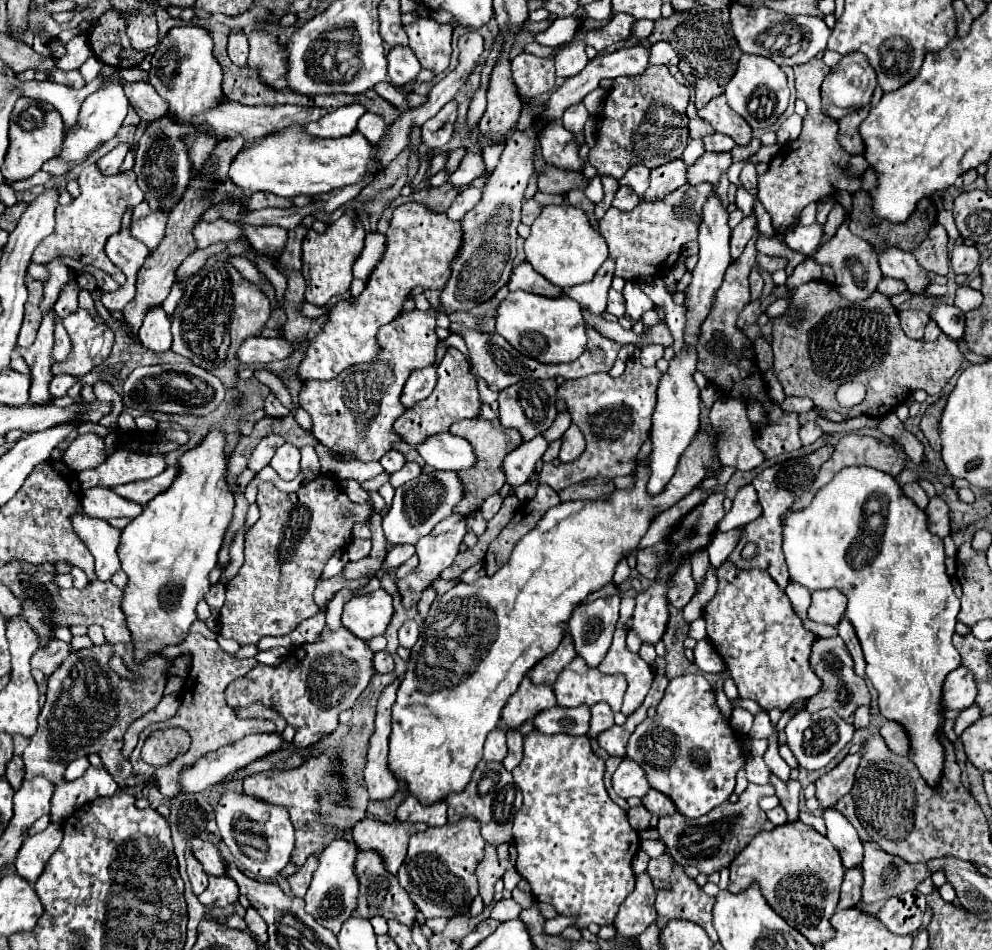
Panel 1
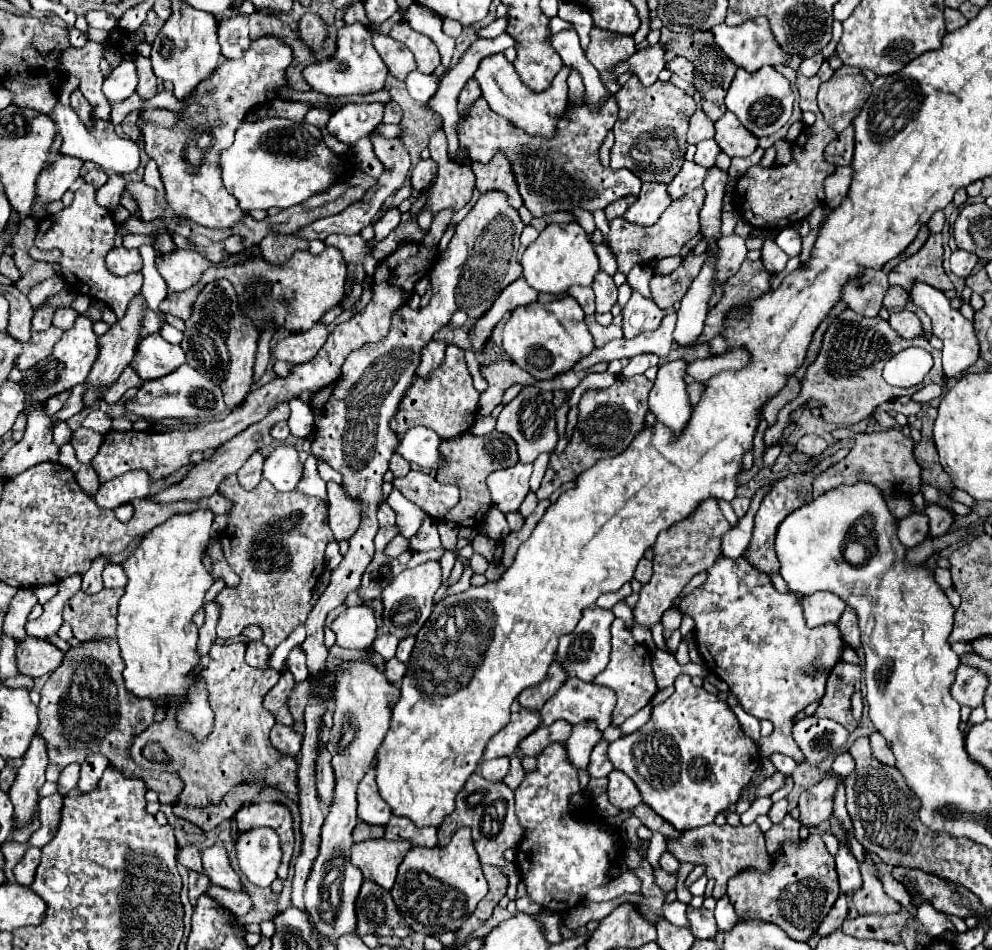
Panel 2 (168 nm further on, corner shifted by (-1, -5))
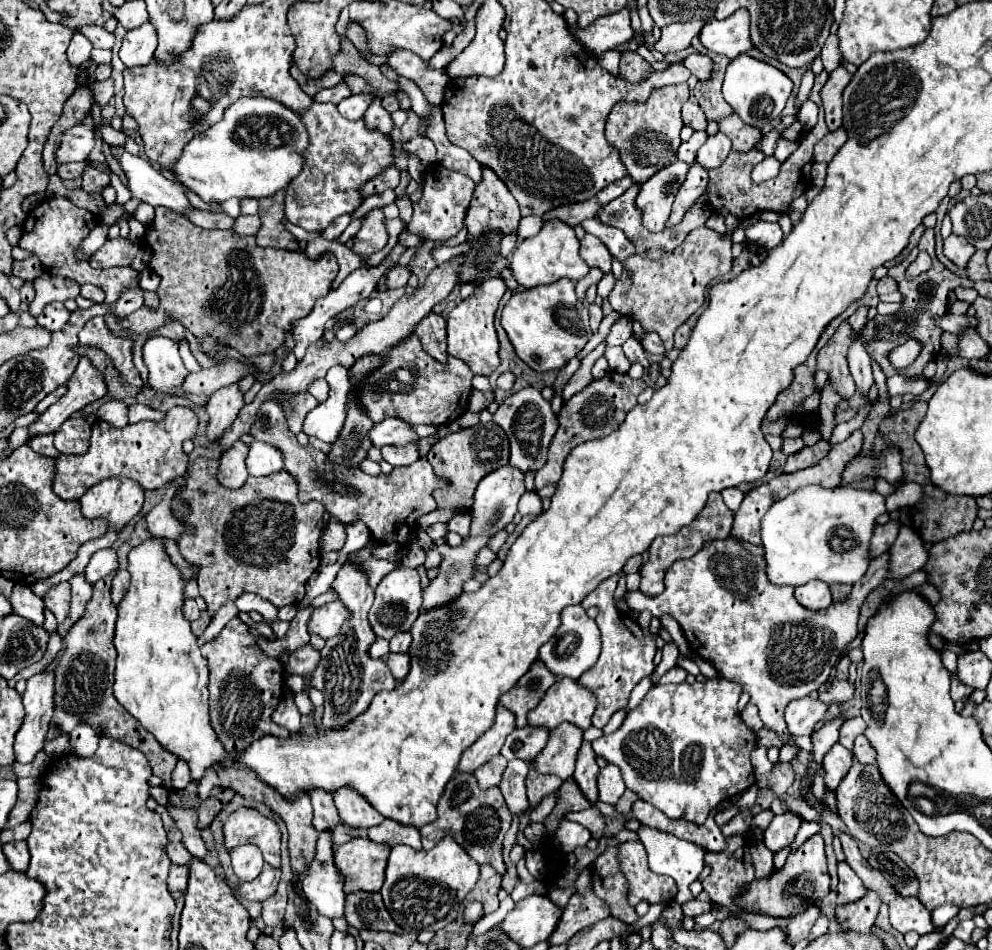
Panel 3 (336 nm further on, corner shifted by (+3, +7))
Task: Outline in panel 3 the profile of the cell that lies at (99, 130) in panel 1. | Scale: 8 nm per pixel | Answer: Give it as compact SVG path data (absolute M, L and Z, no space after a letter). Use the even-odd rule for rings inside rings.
M143 23L141 27L127 31L123 45L119 49L119 59L125 67L139 67L147 65L153 59L153 53L157 49L155 29L151 29L151 23Z

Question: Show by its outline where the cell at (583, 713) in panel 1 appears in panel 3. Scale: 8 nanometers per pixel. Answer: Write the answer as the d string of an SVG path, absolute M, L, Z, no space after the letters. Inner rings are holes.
M525 725L521 729L515 729L507 737L507 741L501 749L501 755L505 759L515 759L515 757L525 759L525 761L535 759L539 755L539 751L545 747L547 739L549 739L549 729L547 727Z

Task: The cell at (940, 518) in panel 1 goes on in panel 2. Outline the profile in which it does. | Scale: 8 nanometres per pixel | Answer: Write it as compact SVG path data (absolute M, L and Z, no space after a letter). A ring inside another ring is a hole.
M907 515L899 521L899 541L903 547L911 549L917 543L921 543L929 533L929 519L927 515Z

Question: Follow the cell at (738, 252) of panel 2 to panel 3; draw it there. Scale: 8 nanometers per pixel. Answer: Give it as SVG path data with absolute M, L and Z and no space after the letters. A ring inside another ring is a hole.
M699 227L693 229L677 249L665 253L657 261L651 261L643 251L639 251L623 263L623 275L617 279L609 301L615 311L631 319L639 319L645 331L657 331L665 349L671 351L675 329L705 303L705 293L713 279L731 269L731 247L731 233L721 235L707 227Z

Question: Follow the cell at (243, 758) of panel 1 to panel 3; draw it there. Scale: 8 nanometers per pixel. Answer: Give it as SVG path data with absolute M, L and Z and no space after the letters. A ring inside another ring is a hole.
M289 693L279 707L273 713L273 721L281 727L285 727L289 733L297 733L301 729L301 713L297 711L295 703L293 703L293 695Z

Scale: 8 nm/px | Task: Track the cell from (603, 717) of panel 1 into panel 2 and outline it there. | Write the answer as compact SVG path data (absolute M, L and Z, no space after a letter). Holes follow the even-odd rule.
M583 721L573 725L569 739L563 743L567 751L567 759L571 759L571 765L577 769L585 769L589 763L589 755L599 739L601 739L601 731L595 729L595 723Z

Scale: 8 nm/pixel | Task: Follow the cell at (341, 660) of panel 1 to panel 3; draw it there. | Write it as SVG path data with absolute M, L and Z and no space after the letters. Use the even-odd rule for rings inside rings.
M311 789L311 803L313 803L313 827L317 831L331 829L339 823L339 815L331 791Z

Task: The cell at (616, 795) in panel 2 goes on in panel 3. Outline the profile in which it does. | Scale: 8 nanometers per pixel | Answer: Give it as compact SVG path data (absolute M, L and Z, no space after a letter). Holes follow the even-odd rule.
M607 765L605 769L601 769L597 783L599 783L599 801L609 805L615 805L627 789L623 783L621 771L615 765Z

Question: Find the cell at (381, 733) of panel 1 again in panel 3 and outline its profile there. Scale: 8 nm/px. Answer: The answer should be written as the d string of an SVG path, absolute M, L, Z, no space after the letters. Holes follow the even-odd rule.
M341 787L335 791L335 807L339 811L339 819L351 827L369 829L379 825L385 817L375 811L375 807L353 787Z

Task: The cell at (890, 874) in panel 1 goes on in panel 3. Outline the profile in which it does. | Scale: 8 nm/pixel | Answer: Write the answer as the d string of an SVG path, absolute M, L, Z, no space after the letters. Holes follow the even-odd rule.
M867 891L861 899L839 905L837 919L843 923L845 929L869 933L875 923L875 917L879 913L879 907L881 907L879 895L875 895L875 891Z

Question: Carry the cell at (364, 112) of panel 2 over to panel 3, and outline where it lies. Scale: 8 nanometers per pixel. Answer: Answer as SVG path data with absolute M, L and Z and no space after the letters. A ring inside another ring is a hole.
M373 93L351 95L351 97L343 99L343 101L337 105L337 109L339 109L339 113L341 113L345 119L349 119L349 121L359 121L359 119L363 119L365 111L369 109L369 105L371 105L375 99L377 99L377 97L375 97Z

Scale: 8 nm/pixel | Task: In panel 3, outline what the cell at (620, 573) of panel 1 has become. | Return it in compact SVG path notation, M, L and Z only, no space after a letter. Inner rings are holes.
M616 574L606 579L583 599L583 603L581 602L584 609L599 607L599 615L595 617L595 621L601 629L601 643L603 643L601 657L595 663L595 667L591 667L589 671L585 671L585 675L579 677L579 683L589 687L597 697L597 711L593 715L595 727L605 727L607 721L611 719L611 715L617 709L627 705L633 687L655 669L653 657L655 657L657 647L655 647L653 639L645 637L641 633L641 627L637 625L637 621L627 617L625 613L621 613L613 603L613 595L619 578L620 575Z

